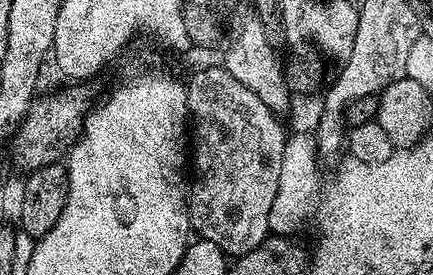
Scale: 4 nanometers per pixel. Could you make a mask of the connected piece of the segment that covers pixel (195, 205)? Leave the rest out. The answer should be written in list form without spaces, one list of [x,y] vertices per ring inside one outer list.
[[[217,66],[197,72],[186,82],[186,105],[191,126],[191,166],[187,210],[192,232],[202,240],[217,243],[228,258],[248,254],[266,241],[270,234],[269,210],[277,198],[281,162],[288,139],[282,121],[244,84]]]

